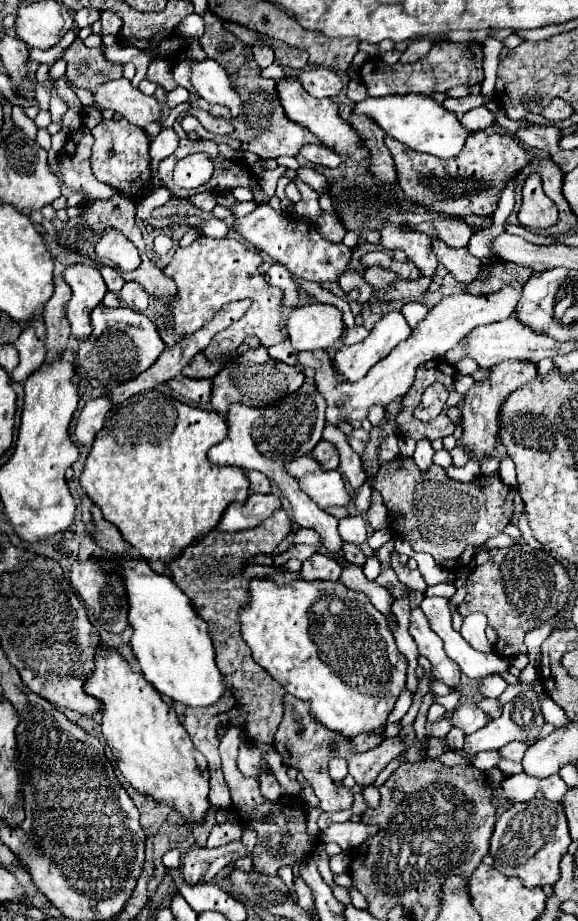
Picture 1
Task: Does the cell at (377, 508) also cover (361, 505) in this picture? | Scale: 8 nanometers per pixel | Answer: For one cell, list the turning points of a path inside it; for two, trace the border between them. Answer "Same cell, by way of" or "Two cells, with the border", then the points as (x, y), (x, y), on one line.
Two cells, with the border (366, 483), (371, 487), (373, 497), (372, 506), (370, 507), (370, 509), (367, 510), (367, 512)

